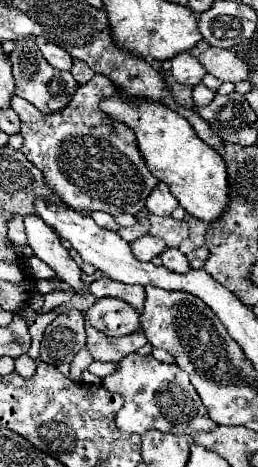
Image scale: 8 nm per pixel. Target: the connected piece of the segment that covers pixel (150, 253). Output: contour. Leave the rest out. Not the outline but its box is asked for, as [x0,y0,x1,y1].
[132,234,166,262]

